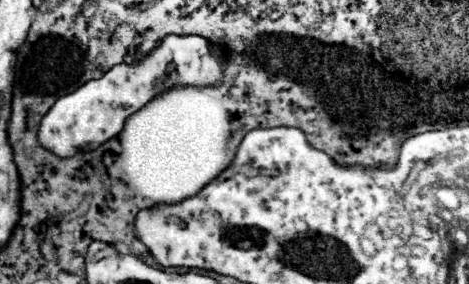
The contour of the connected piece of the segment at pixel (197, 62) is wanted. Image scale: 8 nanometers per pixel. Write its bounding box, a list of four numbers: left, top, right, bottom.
[39,35,223,157]

